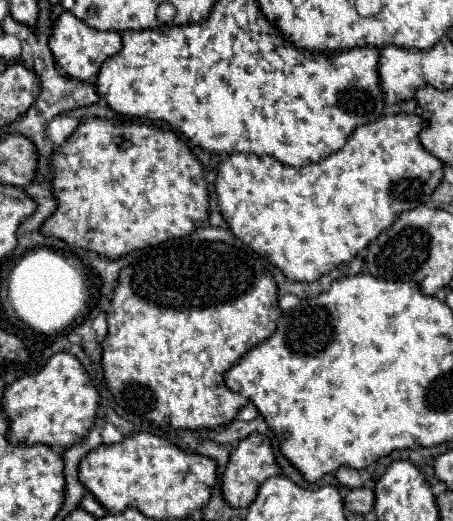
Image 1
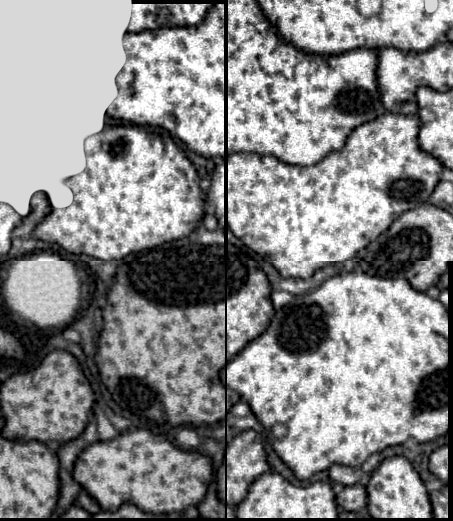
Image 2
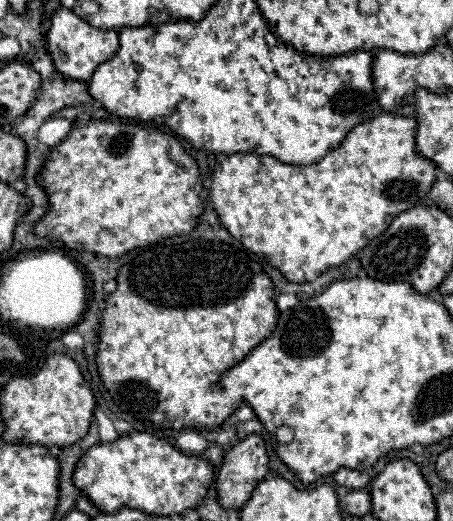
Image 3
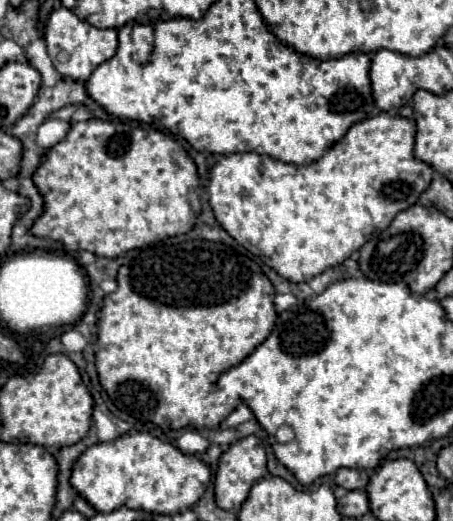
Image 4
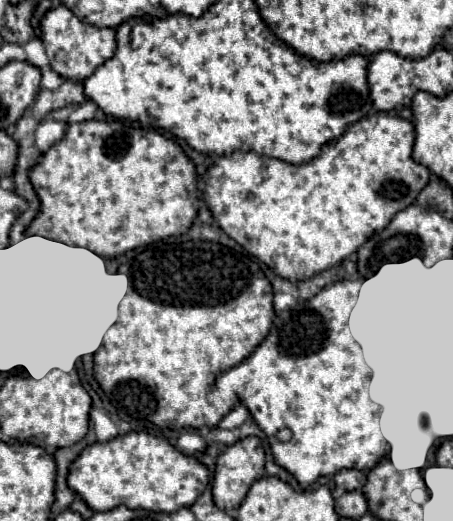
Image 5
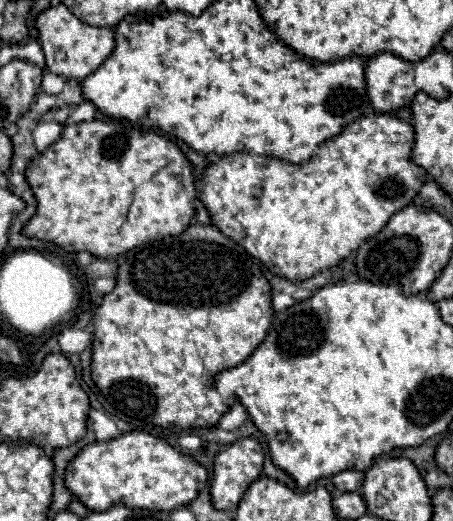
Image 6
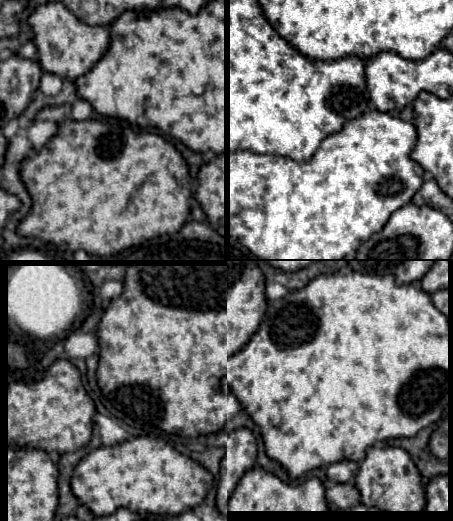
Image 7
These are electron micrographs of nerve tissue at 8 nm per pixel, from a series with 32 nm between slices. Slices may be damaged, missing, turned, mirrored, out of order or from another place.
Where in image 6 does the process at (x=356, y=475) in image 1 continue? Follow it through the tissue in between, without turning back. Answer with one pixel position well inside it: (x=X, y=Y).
(x=350, y=481)

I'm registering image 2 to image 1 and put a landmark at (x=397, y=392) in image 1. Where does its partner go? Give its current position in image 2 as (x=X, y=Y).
(x=391, y=389)

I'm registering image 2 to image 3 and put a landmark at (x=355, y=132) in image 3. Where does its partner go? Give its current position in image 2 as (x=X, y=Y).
(x=356, y=132)

